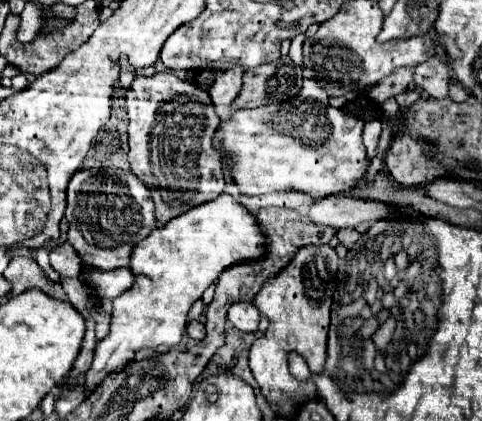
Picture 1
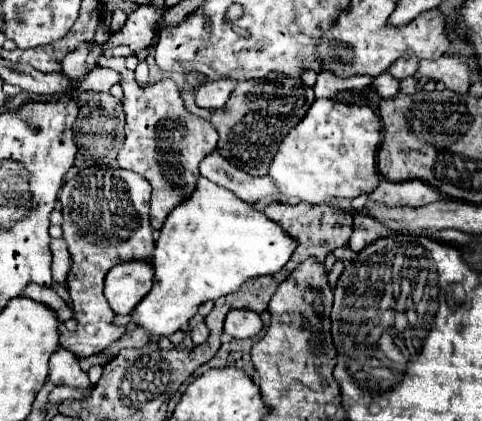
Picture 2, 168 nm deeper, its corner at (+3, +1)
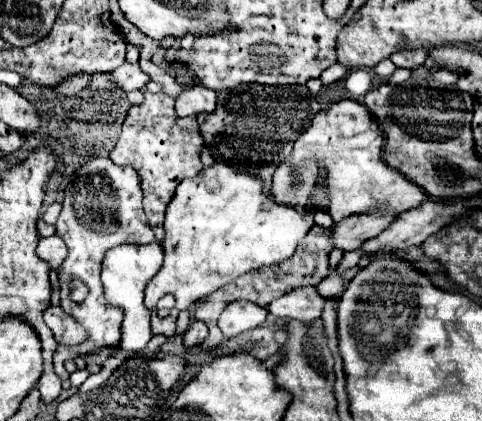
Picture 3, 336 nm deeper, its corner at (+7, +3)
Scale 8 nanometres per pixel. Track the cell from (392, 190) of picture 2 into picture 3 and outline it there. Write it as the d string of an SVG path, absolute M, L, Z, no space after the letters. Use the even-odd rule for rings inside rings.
M352 216L348 220L342 220L340 224L332 226L332 248L338 248L342 252L352 252L360 248L360 244L372 236L378 236L382 228L388 228L390 222L394 222L394 216Z

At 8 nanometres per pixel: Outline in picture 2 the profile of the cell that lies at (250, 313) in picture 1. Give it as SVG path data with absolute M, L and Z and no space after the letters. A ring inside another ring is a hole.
M232 310L232 314L226 316L224 332L232 338L252 338L262 330L262 320L252 310Z

